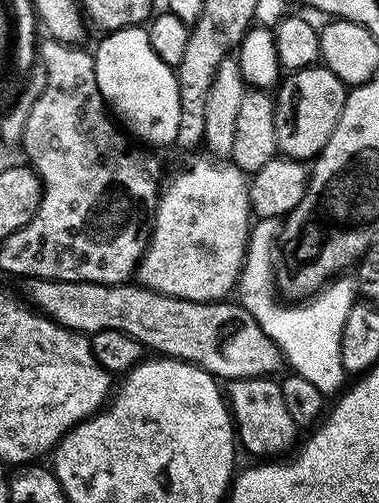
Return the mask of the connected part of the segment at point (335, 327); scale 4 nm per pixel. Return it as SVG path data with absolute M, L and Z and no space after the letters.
M257 219L252 224L249 243L245 246L245 266L241 268L239 280L239 302L247 309L247 313L251 313L251 317L255 317L263 333L267 333L267 337L271 337L273 344L281 350L284 362L293 366L290 367L292 374L307 377L307 381L313 382L319 393L327 397L336 396L347 383L341 342L343 325L347 325L347 317L359 299L356 282L349 277L338 277L304 301L282 301L275 286L273 268L278 239L278 220Z

